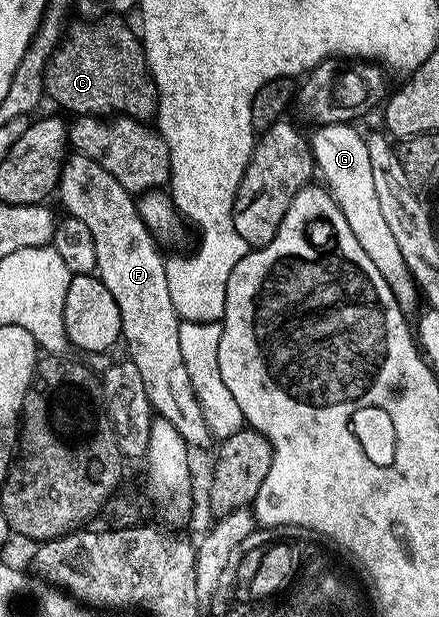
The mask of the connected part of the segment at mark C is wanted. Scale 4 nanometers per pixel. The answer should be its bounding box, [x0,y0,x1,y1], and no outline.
[45,18,159,121]

